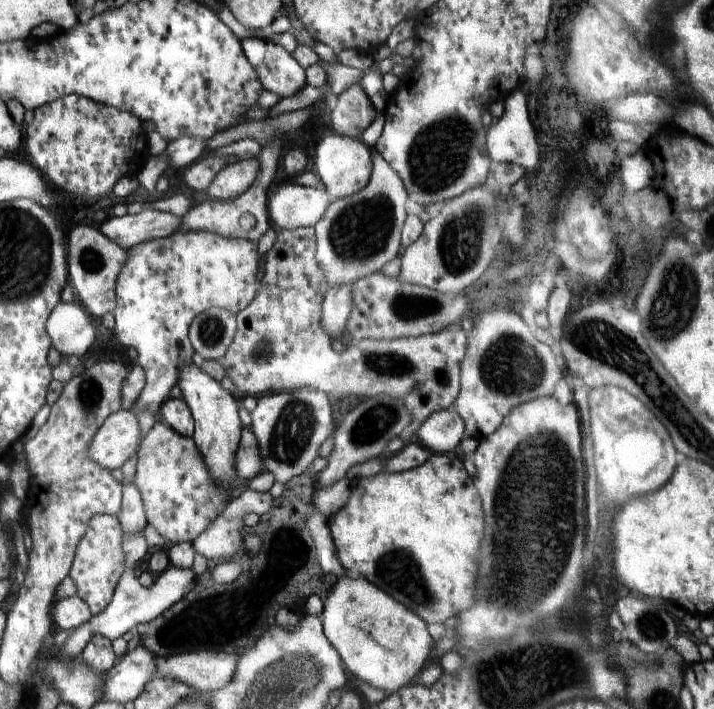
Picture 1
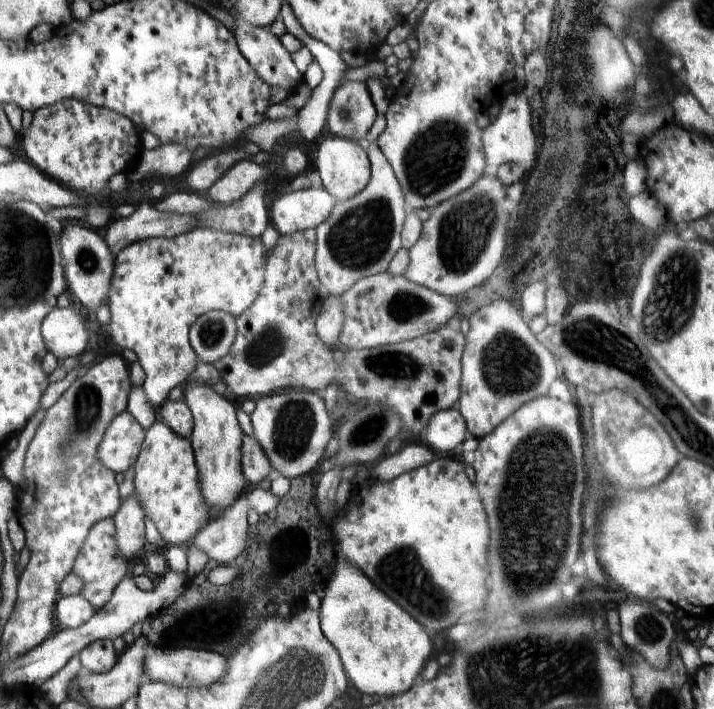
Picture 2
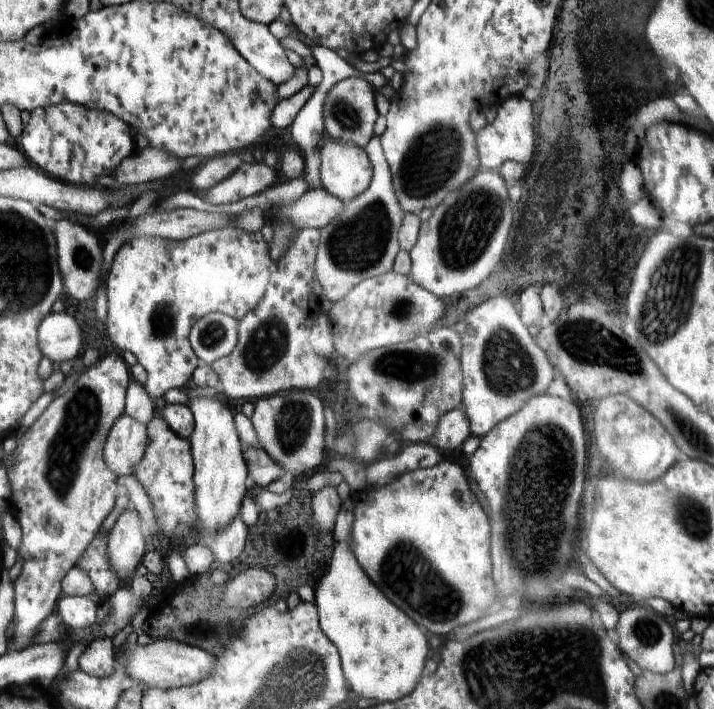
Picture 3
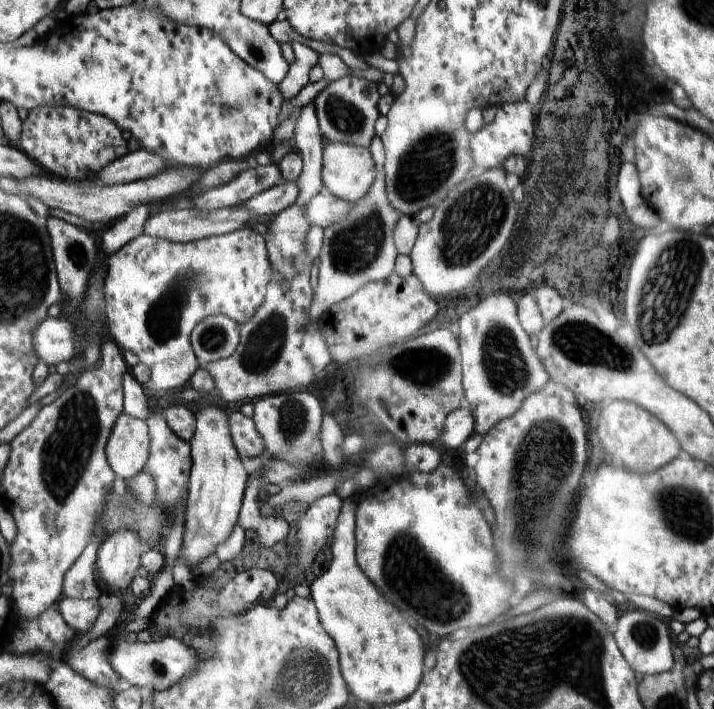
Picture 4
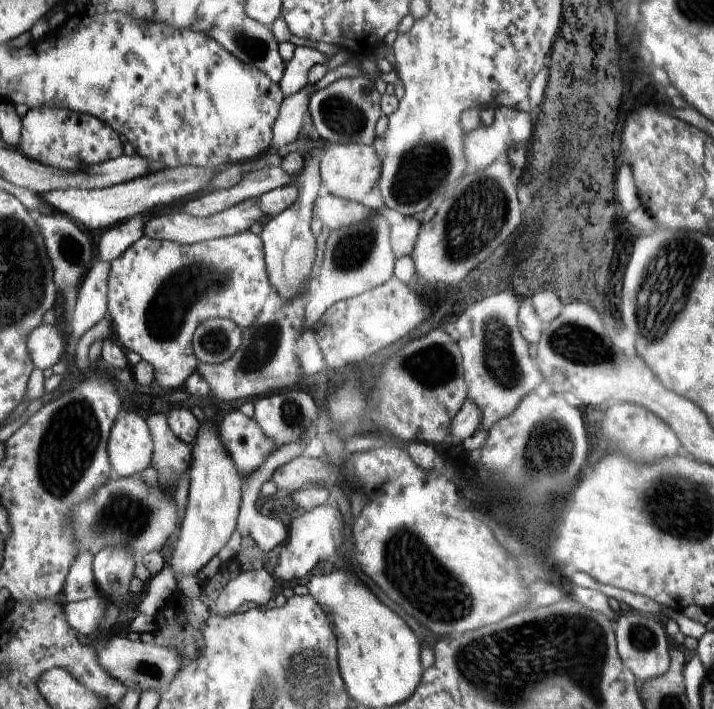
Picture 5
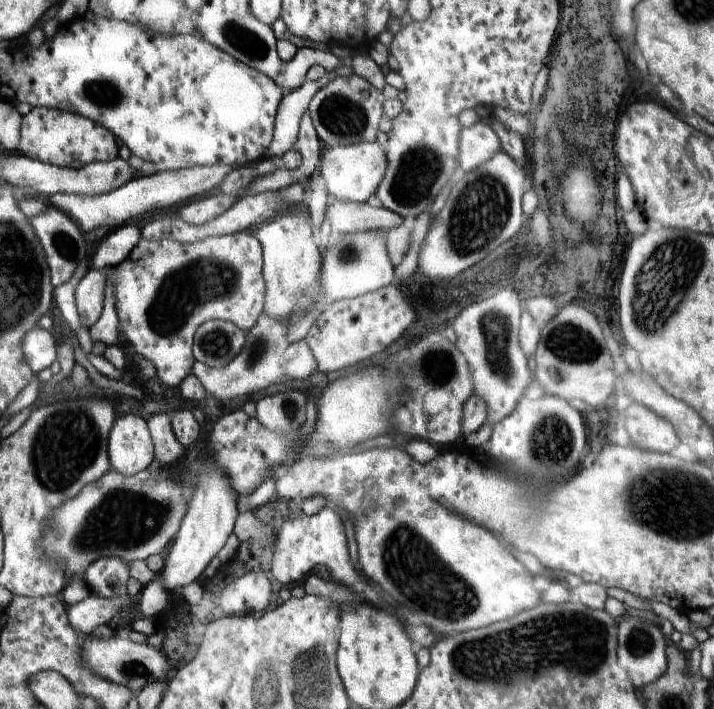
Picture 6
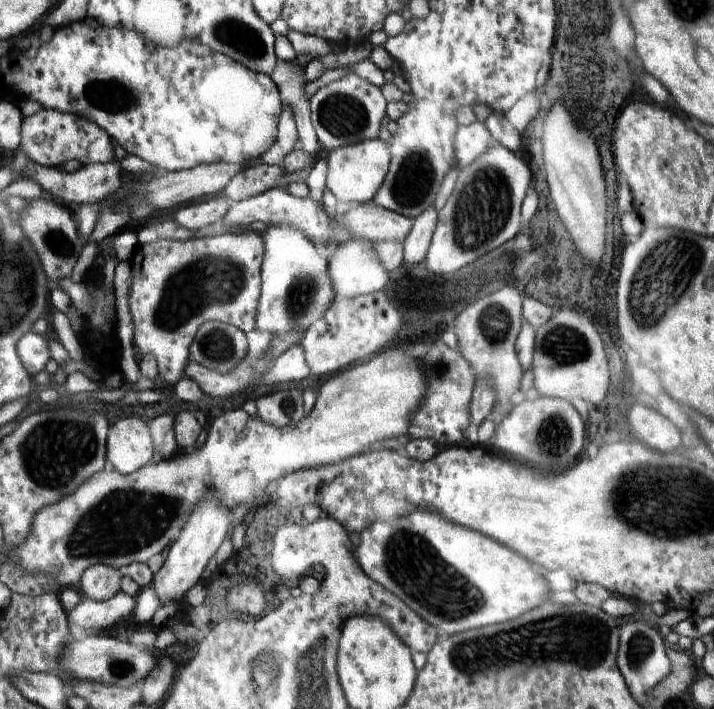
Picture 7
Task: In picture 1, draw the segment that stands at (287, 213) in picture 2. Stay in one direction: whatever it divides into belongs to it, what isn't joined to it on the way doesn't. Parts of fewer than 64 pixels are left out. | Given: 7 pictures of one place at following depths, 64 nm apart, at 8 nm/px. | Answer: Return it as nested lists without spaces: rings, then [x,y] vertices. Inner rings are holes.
[[[287,184],[281,185],[268,200],[272,225],[283,231],[313,227],[323,217],[332,198],[324,186]]]

